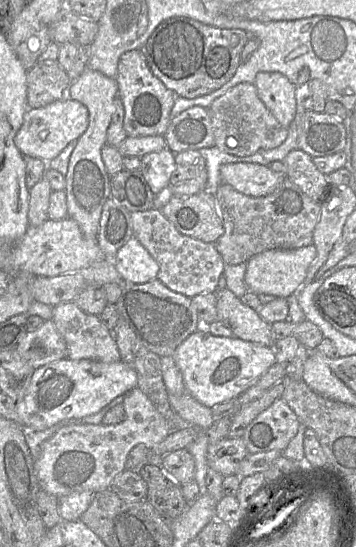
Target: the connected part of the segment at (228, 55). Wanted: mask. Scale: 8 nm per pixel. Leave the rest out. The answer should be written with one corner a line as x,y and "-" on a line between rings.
186,17
160,23
142,48
154,74
176,96
194,99
219,89
235,74
250,36
241,29
224,29

